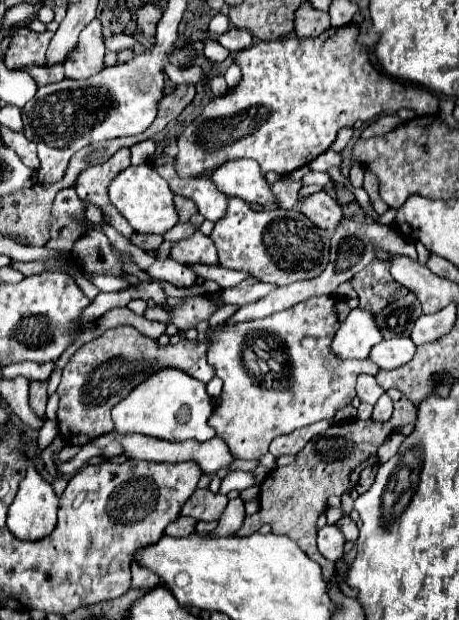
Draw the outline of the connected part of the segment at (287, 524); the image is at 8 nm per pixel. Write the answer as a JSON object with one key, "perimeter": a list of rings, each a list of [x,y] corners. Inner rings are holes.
{"perimeter":[[[350,419],[344,423],[332,425],[324,435],[314,437],[308,445],[298,453],[298,461],[288,467],[276,467],[270,471],[260,485],[260,511],[246,517],[242,529],[236,535],[252,535],[262,525],[270,525],[276,535],[286,535],[298,547],[322,567],[322,577],[326,581],[334,575],[334,563],[324,559],[316,549],[316,521],[320,513],[328,507],[328,497],[344,495],[358,485],[358,477],[362,469],[374,467],[378,463],[378,447],[386,441],[386,437],[394,431],[390,421],[360,421]]]}

